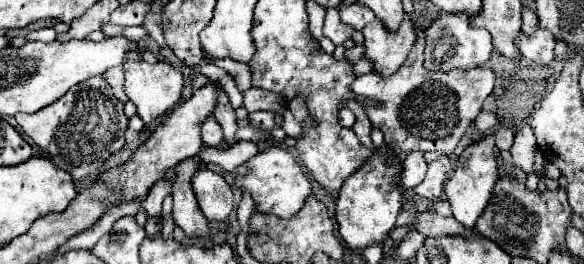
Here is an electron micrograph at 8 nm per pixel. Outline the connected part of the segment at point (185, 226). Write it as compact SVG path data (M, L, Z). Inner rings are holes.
M192 156L184 162L180 162L176 166L176 182L174 182L174 222L190 236L194 234L208 234L208 220L202 214L196 198L194 198L194 190L192 190L192 182L190 178L194 176L194 172L200 168L200 158Z

